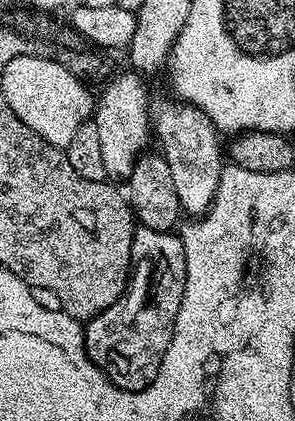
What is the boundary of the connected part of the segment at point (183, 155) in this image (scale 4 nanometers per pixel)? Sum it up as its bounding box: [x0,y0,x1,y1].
[153,99,225,218]

